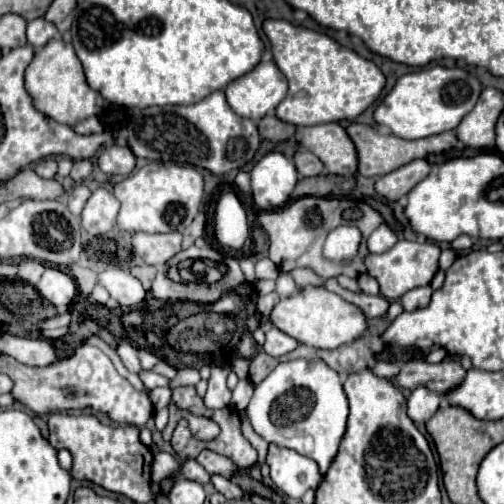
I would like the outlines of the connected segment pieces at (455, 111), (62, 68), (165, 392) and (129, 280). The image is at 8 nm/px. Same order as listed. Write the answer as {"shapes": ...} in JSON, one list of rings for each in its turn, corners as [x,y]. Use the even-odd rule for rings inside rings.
{"shapes":[[[[431,66],[419,72],[405,74],[397,80],[393,90],[383,98],[375,110],[377,124],[391,130],[391,134],[407,140],[435,136],[447,130],[455,130],[465,114],[473,110],[483,86],[479,78],[461,68]]],[[[61,36],[47,42],[35,54],[31,66],[27,66],[25,86],[39,112],[43,112],[49,118],[57,120],[59,124],[67,124],[67,126],[75,126],[81,120],[99,114],[103,108],[103,102],[105,102],[97,90],[89,88],[85,74],[83,74],[83,66],[75,54],[75,48],[71,44],[65,44]]],[[[153,388],[153,390],[149,390],[149,400],[153,402],[155,410],[161,410],[171,402],[171,390],[169,388]]],[[[107,268],[97,274],[97,282],[109,290],[109,294],[121,306],[137,306],[145,298],[145,290],[141,282],[121,268]]]]}

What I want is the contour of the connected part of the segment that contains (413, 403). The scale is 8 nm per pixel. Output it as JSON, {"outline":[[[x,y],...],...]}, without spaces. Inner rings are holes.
{"outline":[[[417,388],[411,392],[409,400],[407,400],[407,414],[413,422],[427,422],[441,404],[441,396],[429,388]]]}

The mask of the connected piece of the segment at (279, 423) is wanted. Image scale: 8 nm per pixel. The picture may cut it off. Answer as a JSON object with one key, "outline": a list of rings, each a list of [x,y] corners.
{"outline":[[[285,360],[285,362],[279,362],[277,368],[255,388],[255,394],[247,406],[247,416],[253,430],[259,436],[263,436],[269,444],[291,448],[303,456],[313,458],[319,464],[319,470],[325,474],[345,434],[347,396],[343,394],[343,384],[339,380],[339,374],[331,370],[325,362],[309,364],[307,360]]]}

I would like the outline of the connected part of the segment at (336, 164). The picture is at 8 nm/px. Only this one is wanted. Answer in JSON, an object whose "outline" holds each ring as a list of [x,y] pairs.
{"outline":[[[341,124],[297,128],[297,140],[311,150],[331,174],[353,176],[357,172],[357,150]]]}

